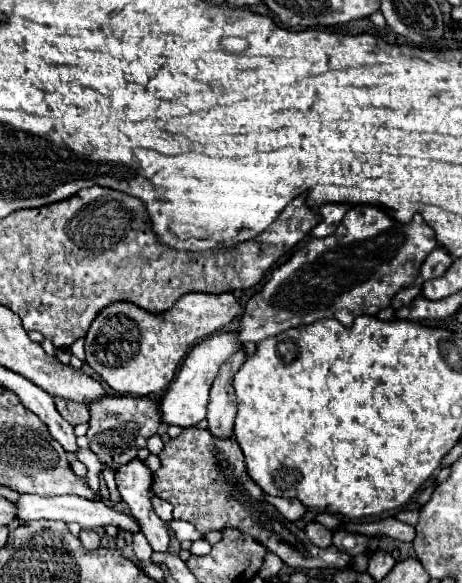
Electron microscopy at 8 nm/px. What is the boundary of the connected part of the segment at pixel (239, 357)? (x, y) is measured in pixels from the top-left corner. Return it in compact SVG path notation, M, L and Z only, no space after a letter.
M237 348L235 354L227 358L227 362L221 366L219 376L215 378L211 386L211 398L207 406L207 420L209 430L213 436L231 436L233 434L233 420L237 412L235 402L235 390L233 390L233 376L235 372L245 364L247 354L245 348Z

